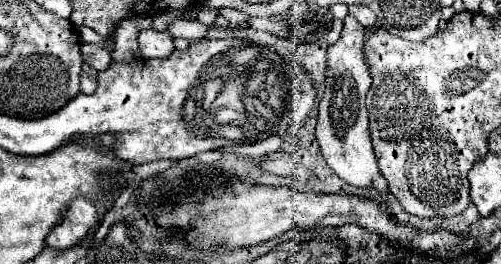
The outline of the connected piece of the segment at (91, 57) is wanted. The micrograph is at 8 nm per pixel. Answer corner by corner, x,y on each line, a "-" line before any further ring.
82,45
80,53
82,53
84,61
88,65
92,65
96,71
104,71
108,67
108,63
112,63
112,57
110,57
112,51
102,45

